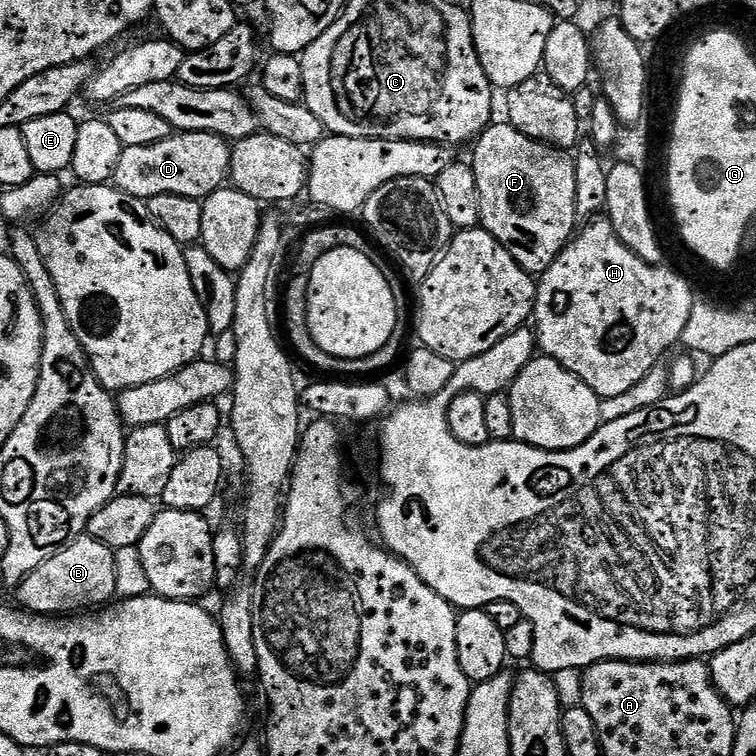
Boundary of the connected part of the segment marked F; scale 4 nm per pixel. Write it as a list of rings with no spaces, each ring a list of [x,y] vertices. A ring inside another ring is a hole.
[[[507,122],[489,124],[474,147],[476,153],[470,157],[470,163],[478,178],[480,224],[511,254],[514,262],[522,266],[522,270],[530,274],[545,272],[578,228],[574,206],[575,159],[567,151],[531,140]]]

